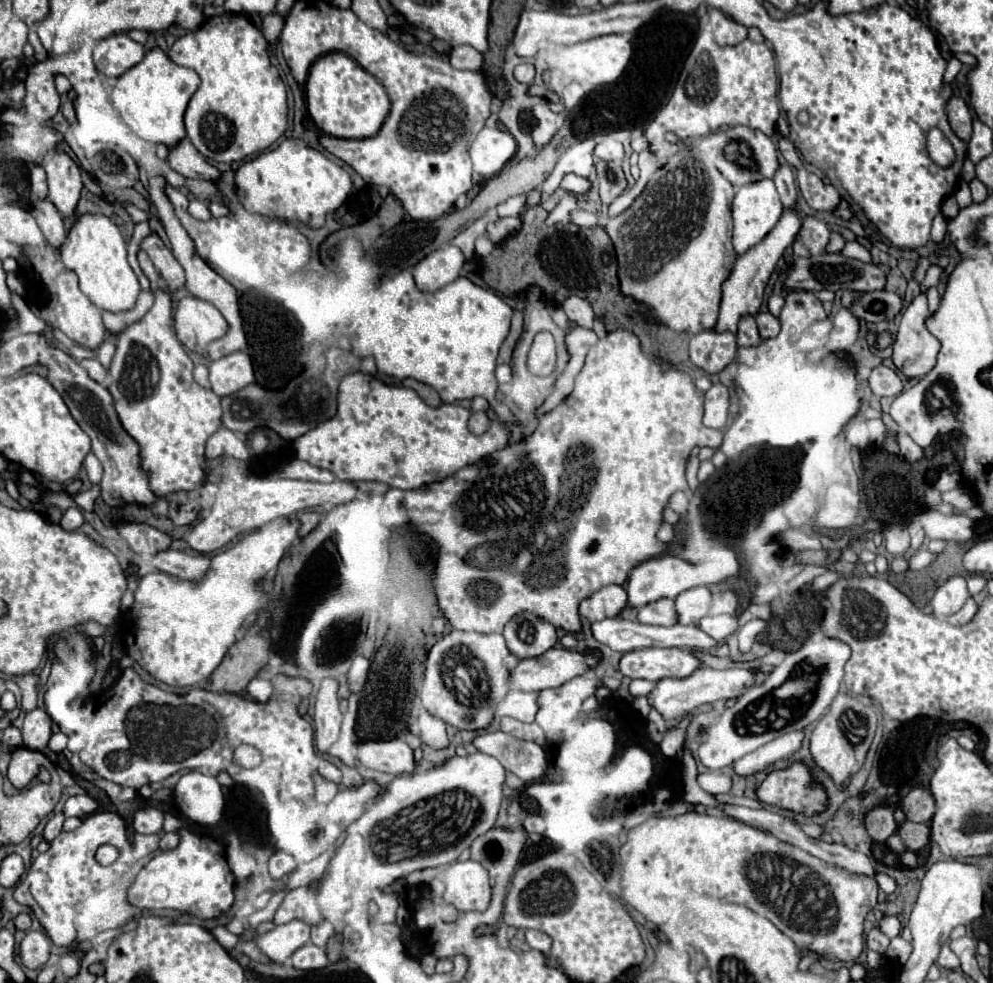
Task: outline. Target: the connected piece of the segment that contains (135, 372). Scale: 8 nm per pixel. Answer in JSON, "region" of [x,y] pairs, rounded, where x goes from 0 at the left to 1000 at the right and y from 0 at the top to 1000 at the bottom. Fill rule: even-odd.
{"region":[[[158,294],[156,296],[156,310],[150,314],[150,318],[128,333],[118,349],[118,357],[114,361],[110,379],[114,384],[110,398],[116,406],[116,416],[120,420],[122,432],[126,438],[140,451],[142,455],[142,475],[150,479],[150,493],[158,506],[164,506],[174,499],[192,499],[198,497],[206,485],[204,481],[204,469],[206,469],[206,449],[225,434],[223,428],[223,406],[194,386],[194,367],[186,359],[184,351],[178,347],[174,333],[172,333],[172,302]]]}

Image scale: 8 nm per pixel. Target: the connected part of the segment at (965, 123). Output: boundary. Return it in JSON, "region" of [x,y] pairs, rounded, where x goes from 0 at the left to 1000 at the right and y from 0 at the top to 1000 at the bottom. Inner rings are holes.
{"region":[[[960,99],[954,105],[954,113],[956,113],[956,125],[958,131],[975,144],[978,141],[978,127],[980,127],[980,116],[968,99]]]}

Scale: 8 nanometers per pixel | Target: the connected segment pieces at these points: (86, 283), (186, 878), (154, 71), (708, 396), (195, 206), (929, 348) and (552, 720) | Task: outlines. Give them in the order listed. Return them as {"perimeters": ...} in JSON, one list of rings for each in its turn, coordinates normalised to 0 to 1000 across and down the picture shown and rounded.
{"perimeters":[[[[82,219],[76,231],[69,235],[67,247],[61,253],[61,266],[67,274],[80,280],[82,296],[106,316],[130,316],[136,312],[142,290],[132,270],[128,268],[128,251],[120,231],[106,219]]],[[[182,843],[182,858],[174,866],[156,870],[136,892],[128,906],[128,917],[142,927],[178,925],[202,935],[215,935],[227,929],[235,919],[237,894],[227,874],[227,862],[212,851]]],[[[154,48],[142,64],[132,68],[128,74],[124,74],[118,80],[112,95],[112,103],[120,119],[126,123],[126,127],[132,129],[132,133],[138,139],[150,145],[162,145],[174,150],[180,143],[184,143],[188,137],[184,127],[184,117],[198,89],[200,89],[200,76],[196,72],[176,66],[160,48]]],[[[718,390],[718,394],[710,400],[708,430],[718,436],[730,436],[734,412],[736,412],[734,396],[728,390]]],[[[192,202],[188,215],[190,215],[192,221],[196,221],[200,225],[210,225],[212,223],[212,217],[208,213],[208,207],[198,207],[198,202]]],[[[925,298],[911,314],[905,337],[899,349],[899,369],[915,386],[930,384],[942,373],[946,361],[946,347],[932,333],[936,322],[934,298]]],[[[593,685],[571,693],[567,699],[543,703],[543,723],[539,736],[549,744],[565,742],[583,729],[587,713],[595,709],[603,697],[607,697],[605,691]]]]}

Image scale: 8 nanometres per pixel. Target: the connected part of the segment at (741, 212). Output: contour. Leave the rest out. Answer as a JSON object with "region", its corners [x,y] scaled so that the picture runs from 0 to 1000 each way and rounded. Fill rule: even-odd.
{"region":[[[766,182],[764,186],[752,186],[744,190],[738,202],[738,251],[742,259],[748,259],[754,251],[762,249],[780,231],[787,217],[789,209],[776,182]]]}

